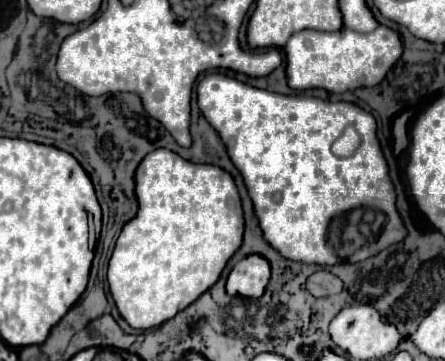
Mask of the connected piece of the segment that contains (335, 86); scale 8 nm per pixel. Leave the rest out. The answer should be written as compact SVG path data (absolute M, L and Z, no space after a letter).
M379 25L371 33L349 31L347 27L325 33L325 31L299 31L295 33L287 45L287 83L291 89L325 89L329 93L345 93L359 87L375 87L383 81L387 71L397 63L403 53L401 37Z

